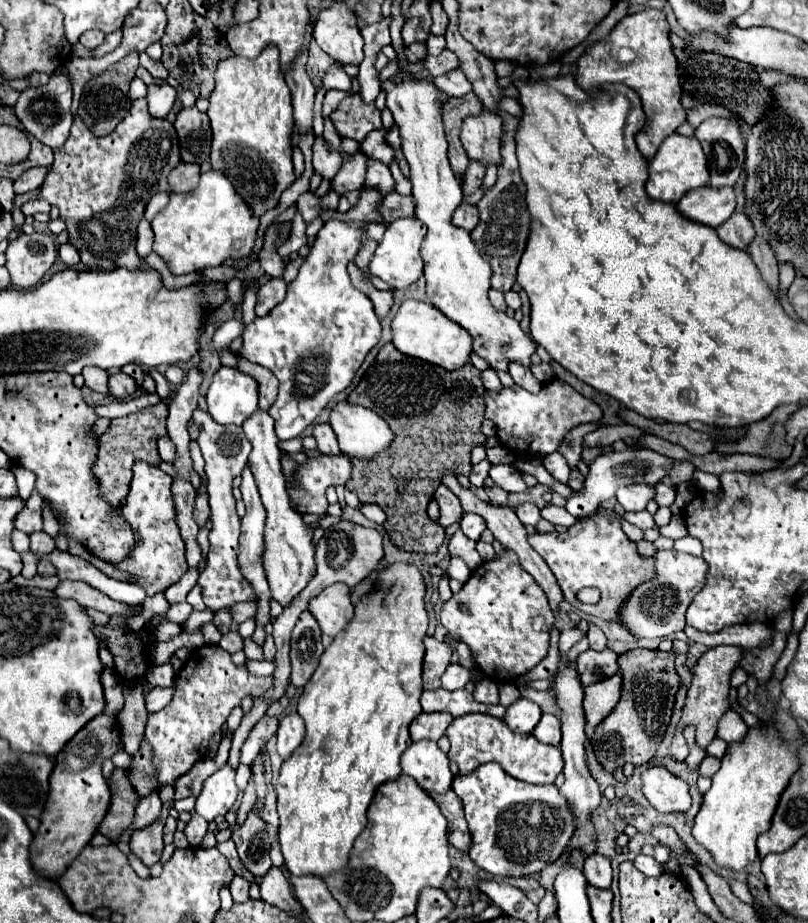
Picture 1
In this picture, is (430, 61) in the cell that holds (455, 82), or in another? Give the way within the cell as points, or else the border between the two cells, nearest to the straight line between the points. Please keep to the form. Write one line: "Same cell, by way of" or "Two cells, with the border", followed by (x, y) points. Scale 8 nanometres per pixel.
Two cells, with the border (432, 79), (442, 76), (443, 74), (451, 73), (451, 70), (456, 70), (461, 67)

